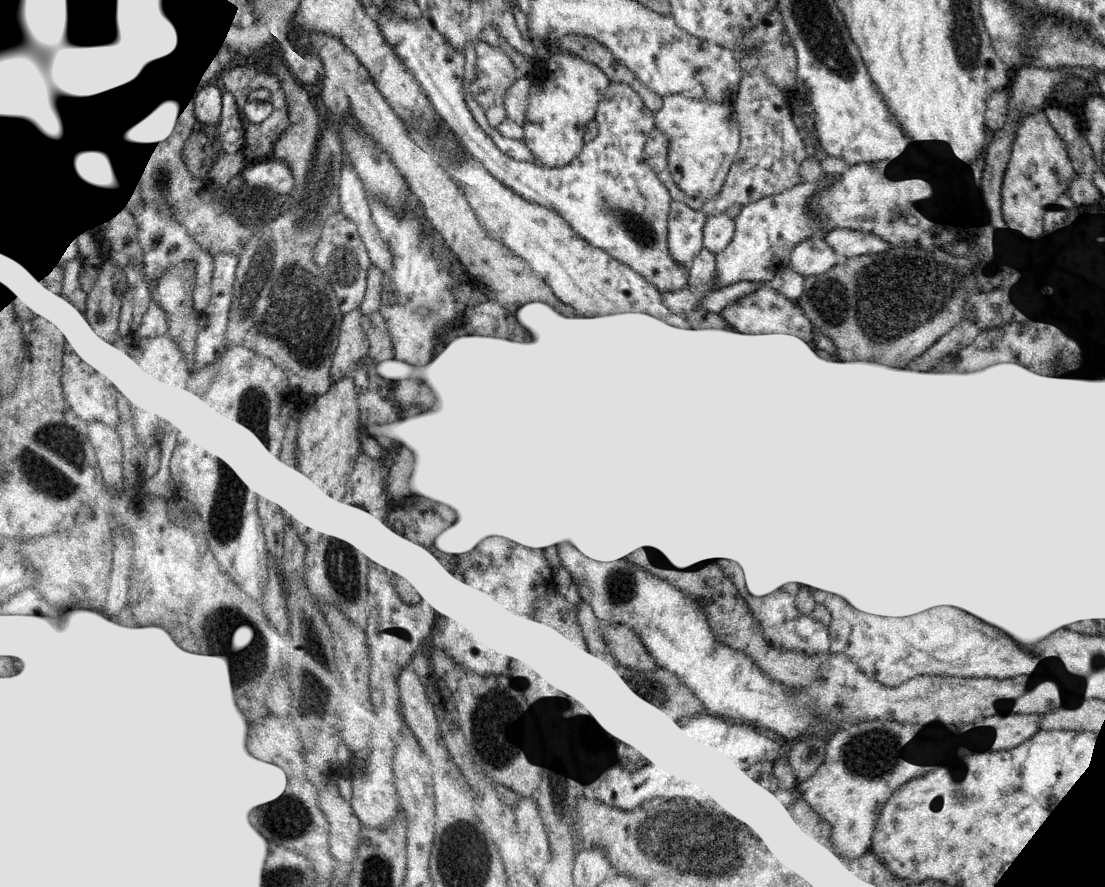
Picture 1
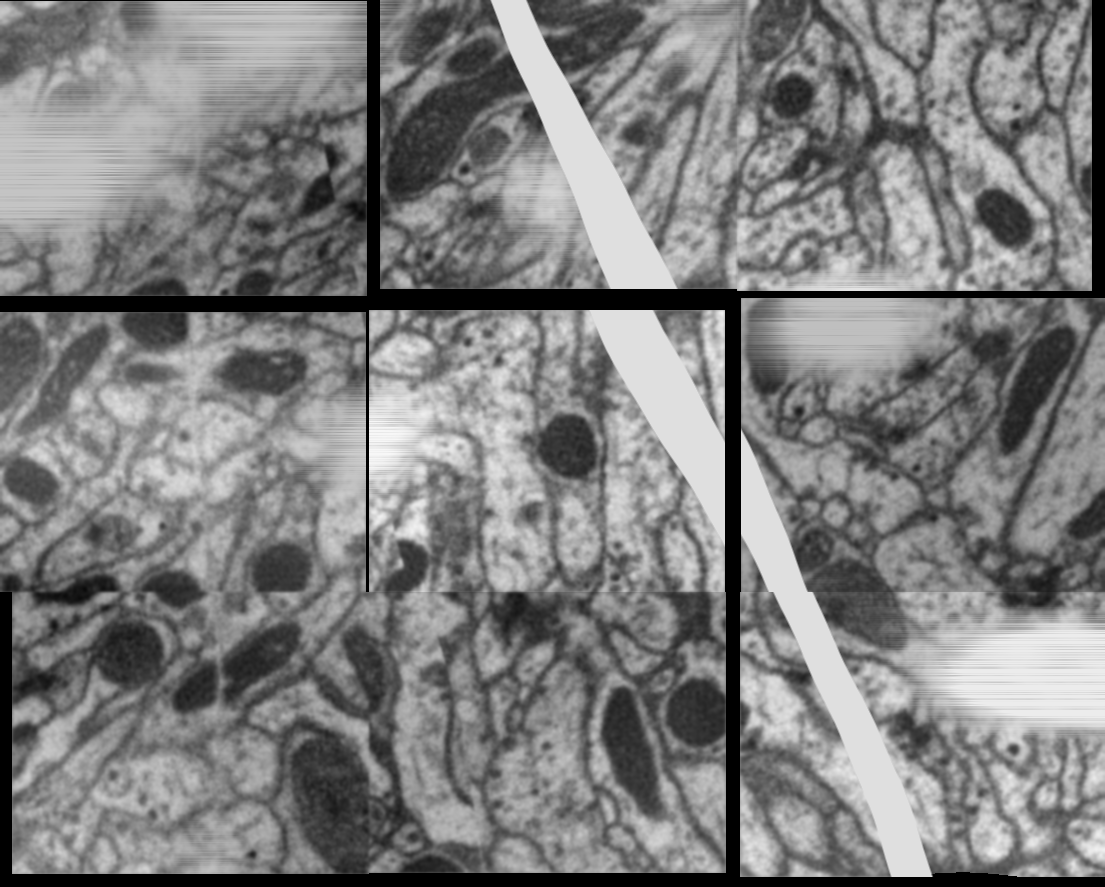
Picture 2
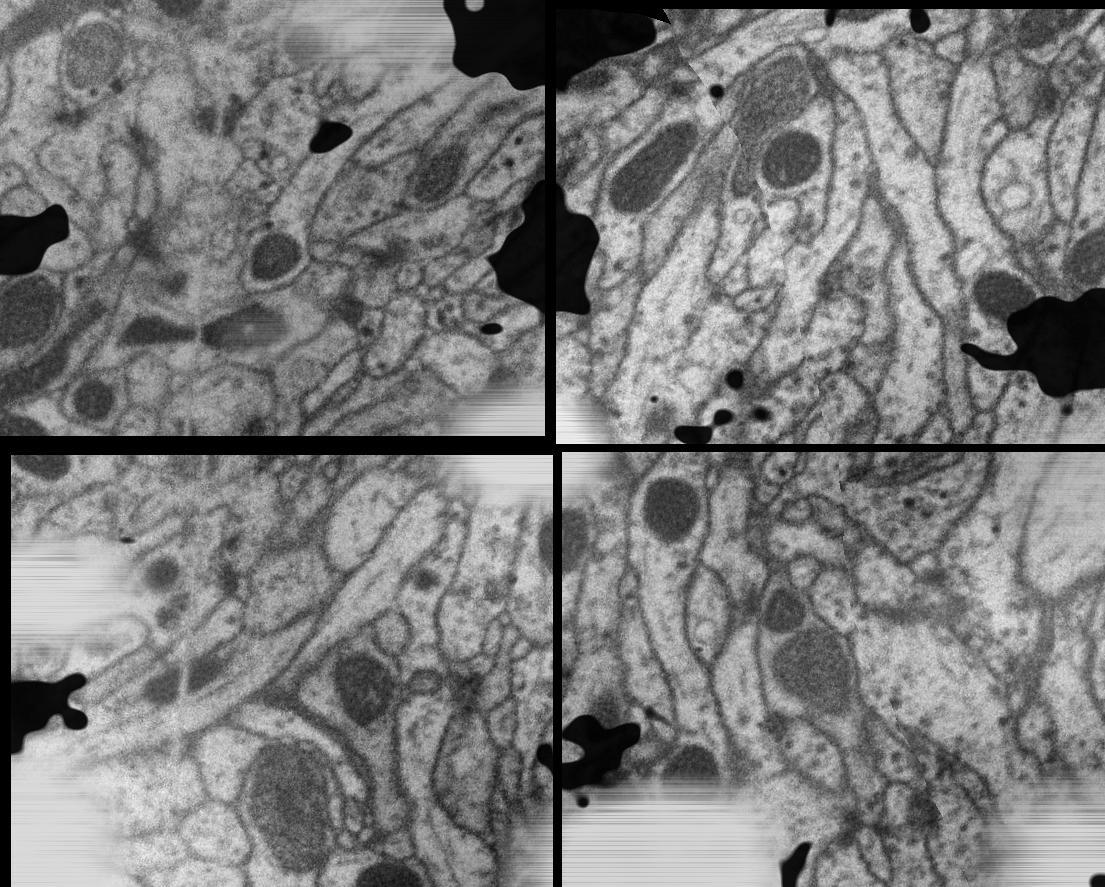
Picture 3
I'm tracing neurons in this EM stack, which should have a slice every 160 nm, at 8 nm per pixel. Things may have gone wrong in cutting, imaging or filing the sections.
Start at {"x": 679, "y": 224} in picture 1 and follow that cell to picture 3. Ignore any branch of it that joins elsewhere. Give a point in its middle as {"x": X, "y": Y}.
{"x": 780, "y": 468}

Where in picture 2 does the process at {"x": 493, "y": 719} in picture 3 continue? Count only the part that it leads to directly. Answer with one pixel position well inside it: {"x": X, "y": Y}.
{"x": 504, "y": 696}

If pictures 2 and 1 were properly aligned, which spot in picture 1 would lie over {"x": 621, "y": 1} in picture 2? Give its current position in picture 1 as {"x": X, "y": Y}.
{"x": 303, "y": 137}

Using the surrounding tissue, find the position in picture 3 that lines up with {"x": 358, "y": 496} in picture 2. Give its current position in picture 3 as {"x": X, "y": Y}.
{"x": 368, "y": 481}

